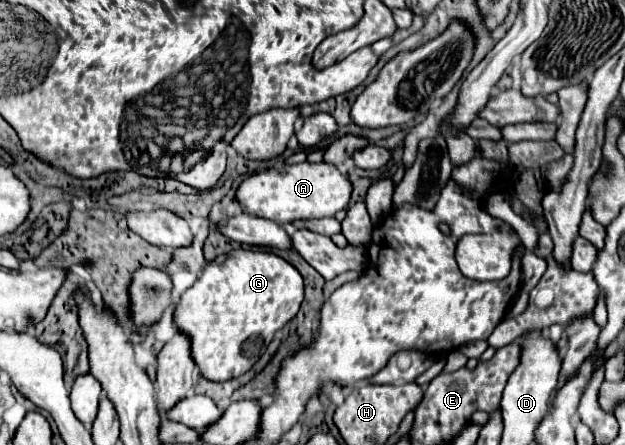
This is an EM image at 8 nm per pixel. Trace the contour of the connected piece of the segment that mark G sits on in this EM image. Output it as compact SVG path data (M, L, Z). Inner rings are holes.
M235 249L207 263L203 275L193 283L193 287L189 287L181 295L173 319L175 327L191 339L191 357L199 367L201 375L209 381L219 383L247 373L265 353L273 335L279 329L283 329L289 319L297 315L301 301L303 301L303 277L293 265L289 265L285 259L273 253Z

